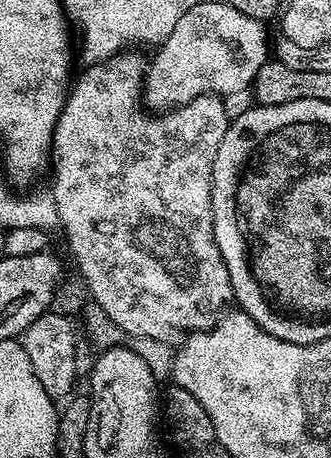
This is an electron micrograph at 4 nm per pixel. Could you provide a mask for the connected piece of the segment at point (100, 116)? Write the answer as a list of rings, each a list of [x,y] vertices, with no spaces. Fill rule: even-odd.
[[[123,51],[118,53],[115,57],[109,57],[107,61],[101,61],[95,65],[89,65],[83,68],[83,73],[77,74],[76,80],[71,84],[67,94],[64,107],[60,111],[60,119],[56,123],[56,131],[54,132],[54,144],[52,146],[52,169],[54,165],[54,194],[52,200],[54,209],[58,212],[58,223],[61,232],[66,232],[66,245],[70,248],[70,253],[74,256],[74,261],[78,264],[78,269],[82,272],[81,280],[84,282],[85,288],[88,290],[89,296],[93,304],[104,311],[104,315],[108,317],[116,325],[116,327],[123,330],[126,335],[131,338],[140,336],[151,336],[152,339],[167,340],[172,338],[173,333],[182,333],[181,335],[189,334],[191,331],[201,331],[203,329],[210,329],[219,319],[220,314],[227,308],[226,304],[231,304],[232,294],[230,292],[230,276],[228,275],[228,267],[224,263],[224,259],[220,255],[220,247],[214,238],[214,220],[212,219],[212,171],[214,170],[214,160],[216,159],[216,151],[220,151],[220,143],[224,143],[224,135],[228,131],[231,123],[231,117],[226,113],[226,103],[221,96],[209,93],[208,95],[200,95],[194,97],[188,103],[184,103],[179,109],[168,109],[159,112],[157,115],[151,115],[144,108],[142,99],[142,87],[146,84],[146,70],[148,68],[147,58],[141,57],[141,52],[138,51]]]

